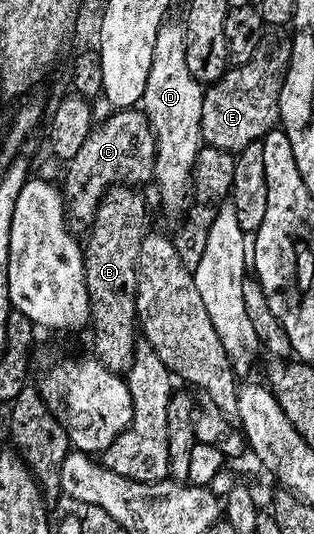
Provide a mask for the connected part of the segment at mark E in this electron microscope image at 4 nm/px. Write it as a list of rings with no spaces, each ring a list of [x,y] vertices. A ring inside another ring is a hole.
[[[267,28],[259,40],[259,48],[255,48],[255,56],[251,56],[247,64],[226,69],[224,76],[205,90],[203,120],[201,121],[201,141],[204,145],[238,152],[252,141],[264,138],[267,132],[278,129],[281,120],[279,92],[283,88],[283,80],[289,67],[292,51],[293,39],[288,29]]]

